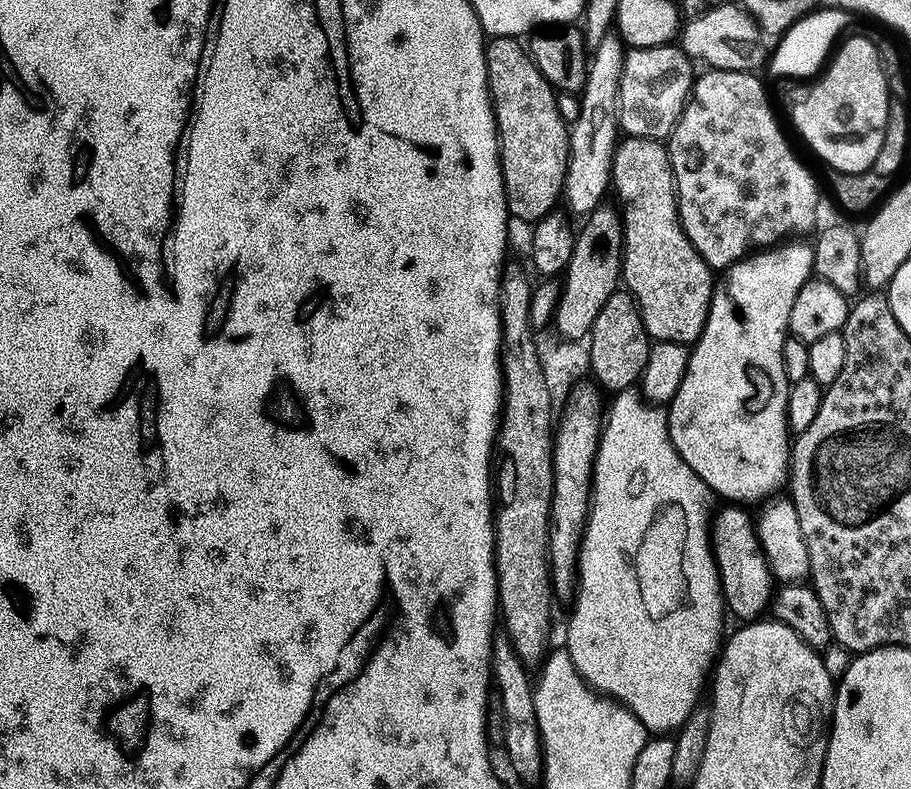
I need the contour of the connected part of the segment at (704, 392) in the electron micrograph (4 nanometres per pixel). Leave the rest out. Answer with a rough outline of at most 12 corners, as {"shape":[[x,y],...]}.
{"shape":[[784,242],[723,269],[666,408],[733,505],[790,476],[782,346],[814,272]]}

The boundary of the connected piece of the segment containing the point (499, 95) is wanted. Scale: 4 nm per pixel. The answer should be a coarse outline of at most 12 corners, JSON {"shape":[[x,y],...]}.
{"shape":[[513,36],[485,43],[509,217],[564,191],[569,125]]}

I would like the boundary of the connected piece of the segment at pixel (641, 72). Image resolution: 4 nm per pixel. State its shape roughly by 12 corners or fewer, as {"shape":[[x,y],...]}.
{"shape":[[675,43],[628,48],[619,131],[667,138],[692,94]]}

